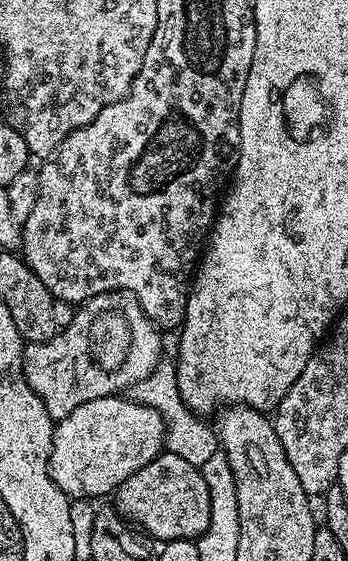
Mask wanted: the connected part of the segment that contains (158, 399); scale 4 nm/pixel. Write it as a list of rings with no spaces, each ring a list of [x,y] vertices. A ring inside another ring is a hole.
[[[163,360],[144,380],[140,380],[132,388],[132,397],[135,402],[151,406],[156,412],[162,414],[162,420],[166,423],[166,437],[164,446],[171,454],[184,456],[188,464],[202,467],[212,460],[220,452],[220,443],[215,427],[210,426],[209,421],[203,420],[186,407],[184,400],[178,391],[178,367],[173,361]]]

